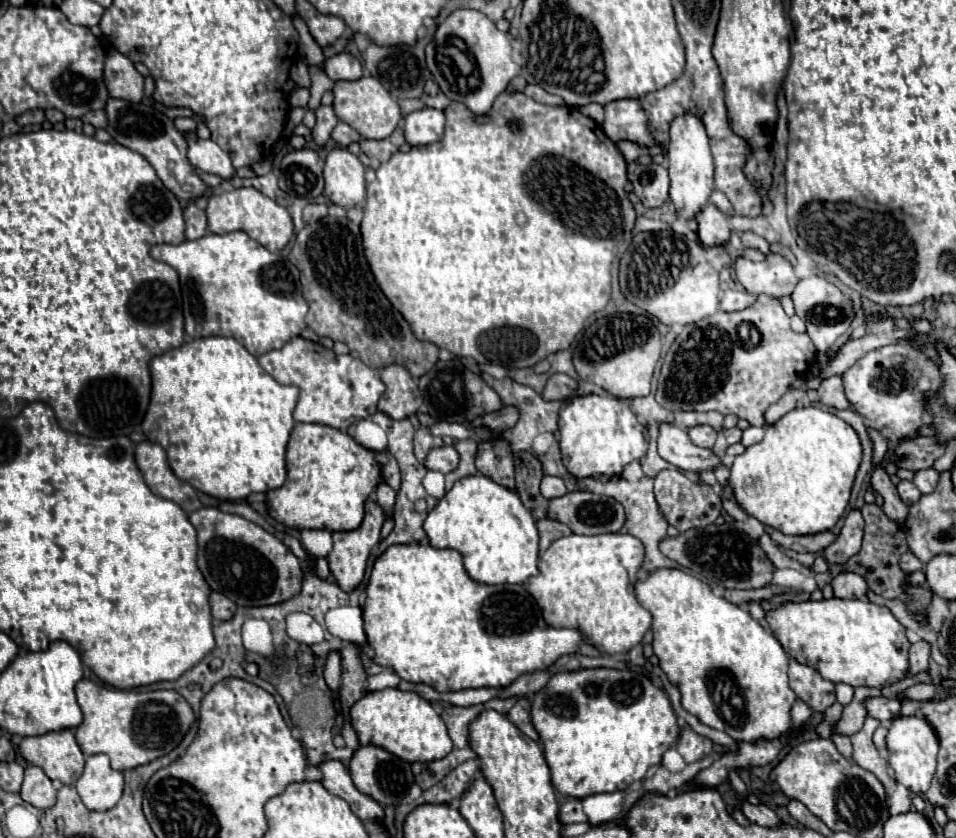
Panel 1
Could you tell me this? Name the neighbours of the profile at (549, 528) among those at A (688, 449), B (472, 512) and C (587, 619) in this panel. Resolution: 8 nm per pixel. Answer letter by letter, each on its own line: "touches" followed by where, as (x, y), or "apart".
A: apart
B: touches (539, 536)
C: touches (554, 541)

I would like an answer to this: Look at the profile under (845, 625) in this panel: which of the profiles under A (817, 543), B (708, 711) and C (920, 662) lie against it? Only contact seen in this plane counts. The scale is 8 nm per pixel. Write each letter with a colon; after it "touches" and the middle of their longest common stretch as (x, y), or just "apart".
A: apart
B: touches (778, 640)
C: touches (907, 660)

